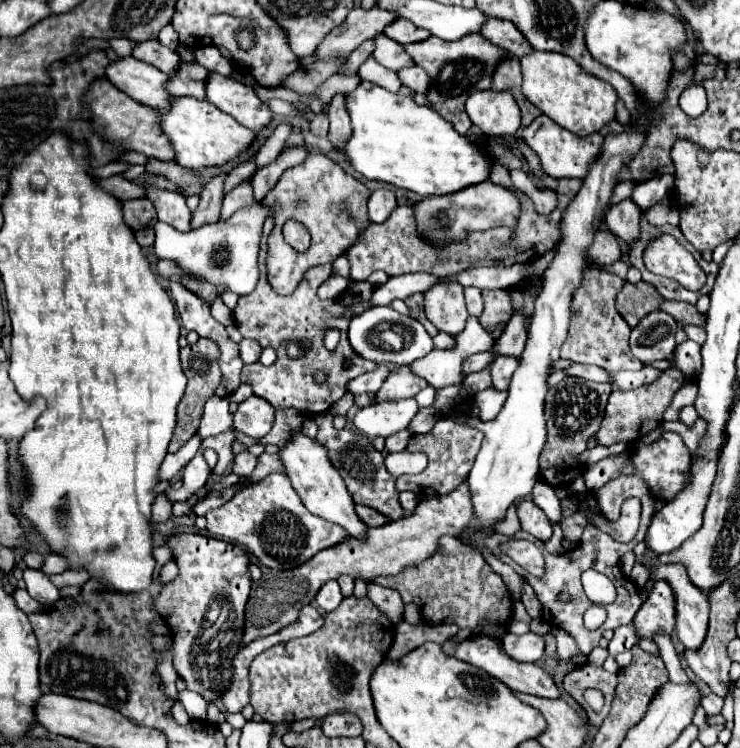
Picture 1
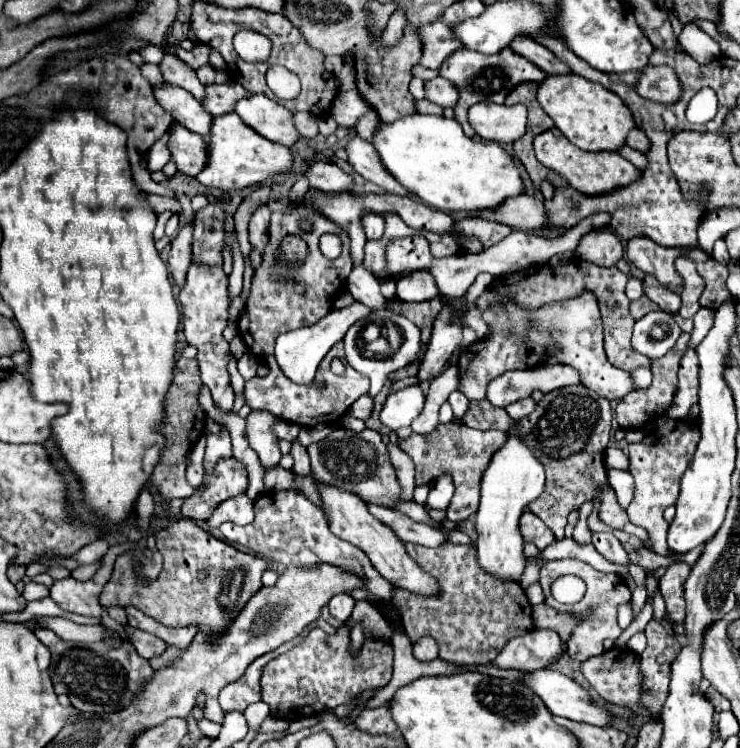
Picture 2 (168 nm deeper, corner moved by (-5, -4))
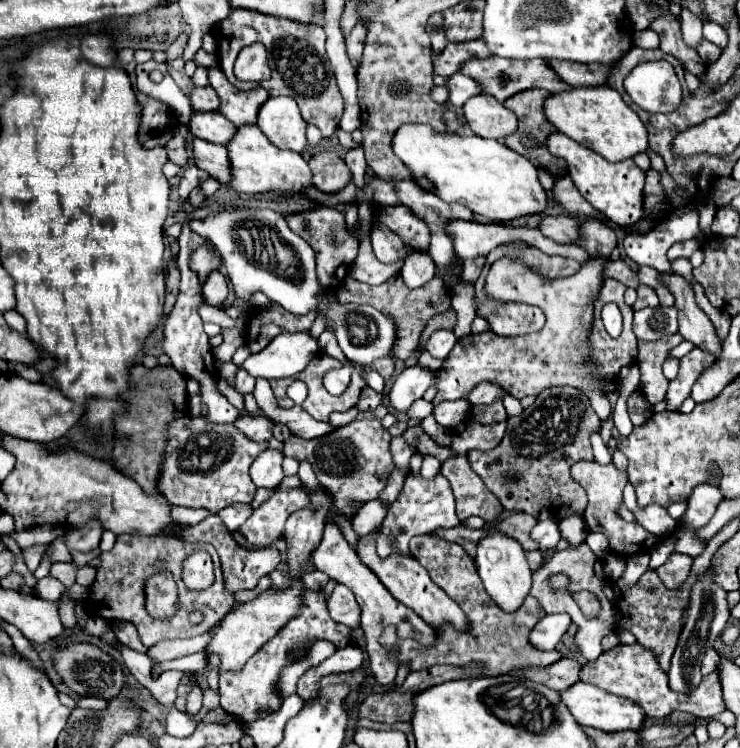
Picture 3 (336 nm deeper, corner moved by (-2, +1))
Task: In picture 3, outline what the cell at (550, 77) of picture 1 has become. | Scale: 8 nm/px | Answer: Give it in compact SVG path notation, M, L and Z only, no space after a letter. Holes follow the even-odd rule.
M582 86L570 88L560 94L550 94L544 102L546 118L578 144L594 150L608 162L620 162L632 158L648 148L648 134L638 114L622 100L622 96L610 86Z

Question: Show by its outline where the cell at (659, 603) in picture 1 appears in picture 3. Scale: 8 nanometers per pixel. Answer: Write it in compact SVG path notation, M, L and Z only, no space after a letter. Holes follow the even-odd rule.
M674 552L656 572L666 588L676 590L686 582L686 578L690 574L690 566L692 566L692 556Z

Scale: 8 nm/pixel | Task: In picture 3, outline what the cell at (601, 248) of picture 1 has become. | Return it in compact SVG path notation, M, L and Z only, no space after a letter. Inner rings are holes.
M588 218L580 224L576 244L590 252L592 260L584 262L582 268L570 278L544 280L534 274L520 258L500 258L492 264L486 278L486 296L496 302L524 302L540 306L546 314L546 324L540 332L512 338L498 338L494 332L470 334L456 342L452 352L444 362L444 370L440 374L438 394L432 400L440 404L444 400L466 398L480 382L490 380L506 388L512 396L524 398L528 394L540 394L550 386L574 386L580 388L594 408L594 412L606 420L612 412L606 394L606 380L596 376L596 362L592 362L592 346L590 332L594 322L594 300L604 282L604 266L610 260L612 250L616 248L614 230L602 220Z

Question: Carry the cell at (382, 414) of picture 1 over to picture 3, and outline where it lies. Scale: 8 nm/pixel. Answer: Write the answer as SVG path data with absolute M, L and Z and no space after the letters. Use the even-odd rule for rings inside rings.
M414 364L414 366L408 366L392 384L390 392L388 392L388 400L390 400L390 406L396 410L396 412L408 412L408 408L412 406L414 400L422 398L426 388L432 384L432 372L426 370L424 366L420 364Z

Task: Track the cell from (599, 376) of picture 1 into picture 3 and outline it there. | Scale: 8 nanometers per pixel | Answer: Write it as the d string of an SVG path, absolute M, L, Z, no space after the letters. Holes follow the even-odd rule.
M482 382L472 390L472 394L466 398L470 404L490 404L496 398L504 398L506 390L500 390L500 386L492 386L492 382Z

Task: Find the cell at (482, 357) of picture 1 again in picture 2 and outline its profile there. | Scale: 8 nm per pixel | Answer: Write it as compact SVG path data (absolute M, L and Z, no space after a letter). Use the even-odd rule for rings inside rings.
M453 391L453 393L449 395L449 403L451 403L451 409L453 409L453 415L455 415L455 419L463 419L465 411L469 409L467 397L465 397L463 393L459 393L459 391Z

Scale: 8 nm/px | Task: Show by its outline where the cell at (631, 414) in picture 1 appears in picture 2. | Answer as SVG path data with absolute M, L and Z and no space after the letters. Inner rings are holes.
M681 333L679 343L675 343L675 347L671 351L667 351L667 355L653 359L655 361L655 373L653 373L653 383L647 389L639 389L639 391L631 391L627 393L615 411L615 417L619 421L619 425L623 429L635 429L635 427L643 427L647 421L653 421L657 417L663 417L665 411L669 409L669 405L673 403L673 395L677 391L677 369L679 369L679 359L683 357L683 353L687 351L687 343L689 343L689 335Z

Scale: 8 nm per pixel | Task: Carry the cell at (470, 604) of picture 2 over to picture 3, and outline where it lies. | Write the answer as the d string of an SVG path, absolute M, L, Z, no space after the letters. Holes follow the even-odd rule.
M424 534L412 538L410 554L416 558L422 556L422 566L426 566L430 574L436 574L436 584L442 586L446 594L460 604L460 608L468 616L468 630L456 630L452 624L440 626L440 630L436 630L436 646L432 646L432 650L428 650L428 646L420 646L420 642L416 640L402 640L398 644L400 662L410 662L412 670L424 670L434 664L466 666L468 662L476 660L486 666L484 676L498 676L514 668L548 666L560 658L558 650L540 652L528 644L530 630L540 618L544 618L544 608L538 604L538 600L534 596L528 596L524 598L524 606L520 606L520 610L516 610L514 614L504 614L504 610L500 610L500 606L496 606L496 602L488 598L488 592L484 590L480 576L476 574L472 556L468 556L468 552L460 544Z

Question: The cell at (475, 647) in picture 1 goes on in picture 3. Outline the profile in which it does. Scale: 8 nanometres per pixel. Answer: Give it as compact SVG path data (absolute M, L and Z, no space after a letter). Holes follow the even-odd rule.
M576 682L574 686L570 686L568 690L560 692L560 698L564 704L568 704L570 714L576 718L576 722L580 726L592 726L592 728L600 728L604 732L614 732L614 730L640 730L646 714L630 700L608 694L592 684L584 684L584 682Z

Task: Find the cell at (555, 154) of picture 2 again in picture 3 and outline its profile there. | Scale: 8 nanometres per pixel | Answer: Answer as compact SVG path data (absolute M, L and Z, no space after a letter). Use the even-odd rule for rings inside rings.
M554 132L548 136L546 142L552 156L564 158L568 162L570 178L574 180L580 194L602 214L606 214L608 220L616 224L632 224L638 222L642 216L642 188L644 188L644 172L634 164L634 160L622 160L622 162L606 162L602 156L592 152L590 148L584 148L582 144L570 140L562 132Z

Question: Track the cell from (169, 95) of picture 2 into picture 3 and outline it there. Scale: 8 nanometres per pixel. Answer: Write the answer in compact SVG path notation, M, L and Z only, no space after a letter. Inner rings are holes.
M192 112L188 128L194 136L214 144L228 144L236 132L236 126L220 112Z

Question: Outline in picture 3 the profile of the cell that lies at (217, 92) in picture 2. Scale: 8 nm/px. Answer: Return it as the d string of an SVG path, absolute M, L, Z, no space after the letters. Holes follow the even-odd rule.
M218 66L210 68L208 76L210 76L210 86L216 90L220 98L218 112L224 114L236 126L254 124L258 108L266 102L268 92L262 86L256 86L246 92L238 90L228 82L228 78L224 78L224 72Z

